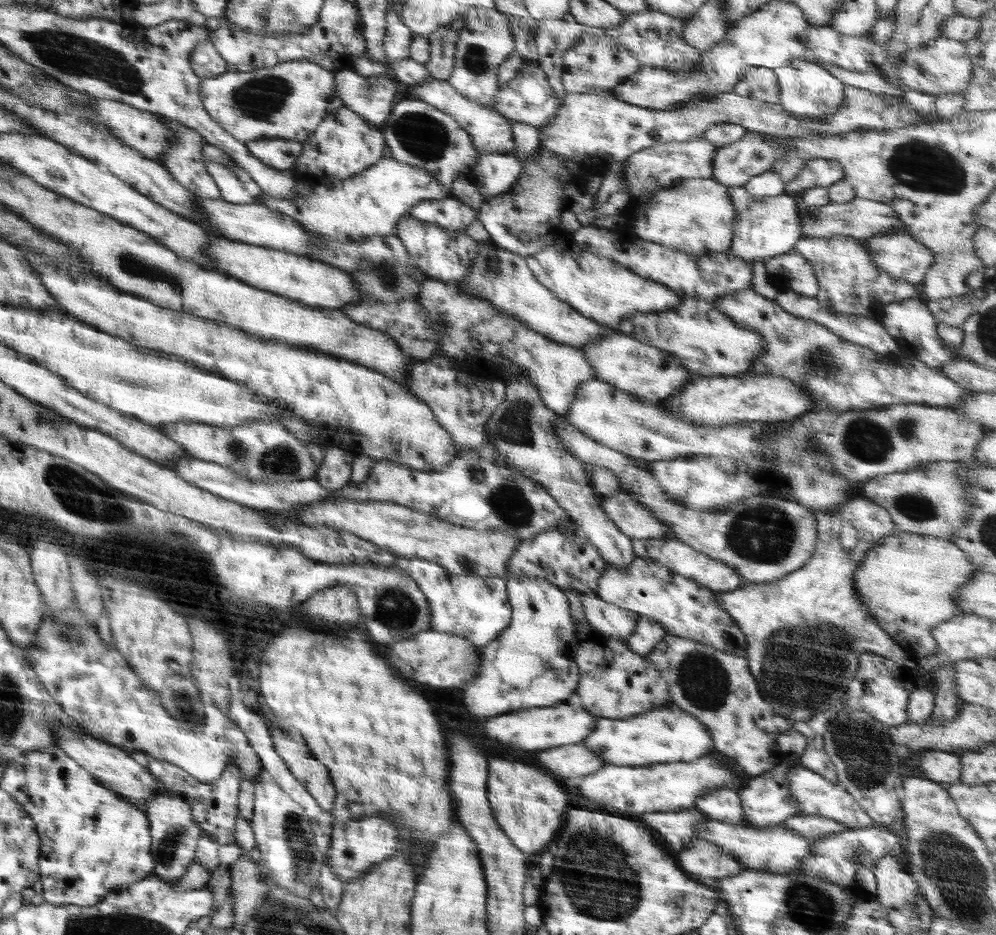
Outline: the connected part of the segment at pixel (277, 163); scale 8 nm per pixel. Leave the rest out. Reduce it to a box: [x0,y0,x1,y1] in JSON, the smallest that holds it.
[246,138,302,171]

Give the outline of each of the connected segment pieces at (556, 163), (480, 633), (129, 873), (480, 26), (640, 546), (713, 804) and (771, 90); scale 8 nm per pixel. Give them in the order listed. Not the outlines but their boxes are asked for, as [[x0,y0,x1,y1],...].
[[478,151,572,257],[391,557,512,649],[4,748,154,907],[447,6,514,108],[632,538,742,592],[693,789,746,825],[731,67,780,103]]

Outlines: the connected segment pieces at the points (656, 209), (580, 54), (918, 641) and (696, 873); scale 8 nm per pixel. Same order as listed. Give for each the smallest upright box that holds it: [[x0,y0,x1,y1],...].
[[633,177,736,256],[562,32,641,94],[854,530,979,658],[678,837,747,884]]

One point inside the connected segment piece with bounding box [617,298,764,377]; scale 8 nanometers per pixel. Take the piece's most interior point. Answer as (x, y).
(708, 343)

